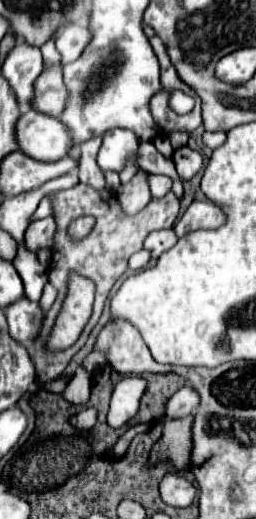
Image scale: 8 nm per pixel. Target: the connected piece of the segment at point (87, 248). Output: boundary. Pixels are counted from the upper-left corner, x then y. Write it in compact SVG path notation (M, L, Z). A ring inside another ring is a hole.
M76 184L74 188L68 188L68 190L62 190L62 192L56 192L54 196L54 218L56 218L56 224L58 224L58 230L56 230L56 236L54 236L54 248L52 248L52 260L50 260L50 284L58 290L58 296L56 296L56 302L52 304L52 308L46 312L46 320L42 322L42 328L38 332L38 338L40 338L40 344L42 344L42 338L46 336L48 338L48 332L58 316L58 310L60 310L60 304L62 304L62 298L66 294L66 280L68 280L68 272L70 270L78 270L82 276L94 280L96 284L96 302L94 302L94 312L84 328L84 332L80 334L78 342L74 348L68 348L68 350L62 350L62 352L44 352L44 348L34 350L34 344L32 344L32 350L30 350L30 356L34 360L34 368L36 368L36 378L40 382L50 382L50 380L56 380L58 376L62 376L62 372L66 370L70 358L84 346L90 330L96 326L100 314L102 314L102 308L104 308L104 302L106 302L106 296L110 292L110 288L114 286L114 282L118 280L118 276L122 276L126 270L128 270L128 258L142 250L142 244L146 240L146 236L152 232L152 230L162 230L162 228L172 228L176 218L178 218L178 208L180 208L180 202L178 198L168 192L166 196L162 198L154 198L150 200L150 204L146 208L142 208L138 214L134 216L128 216L116 194L110 192L110 190L102 190L102 192L94 192L94 188L90 188L88 184ZM80 216L94 216L96 218L96 224L92 228L92 232L88 236L84 236L84 240L80 242L80 246L74 246L72 240L68 240L68 226L72 220L80 218Z

